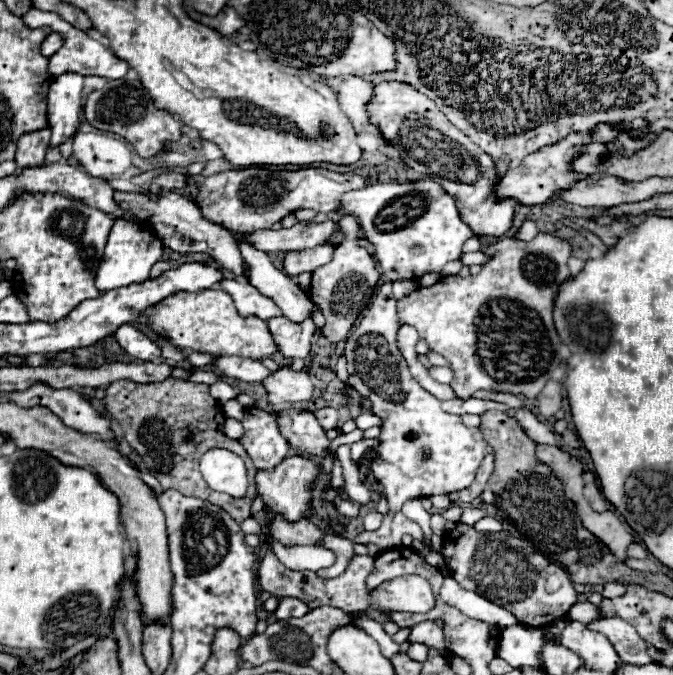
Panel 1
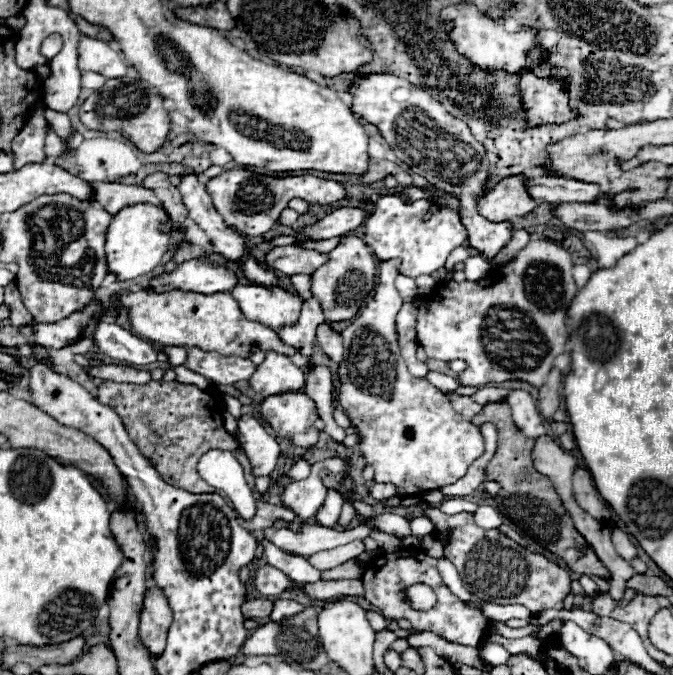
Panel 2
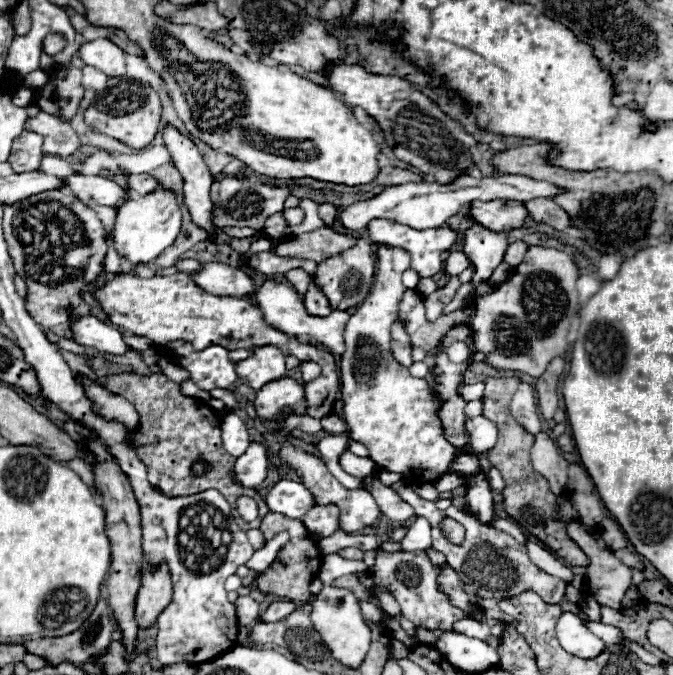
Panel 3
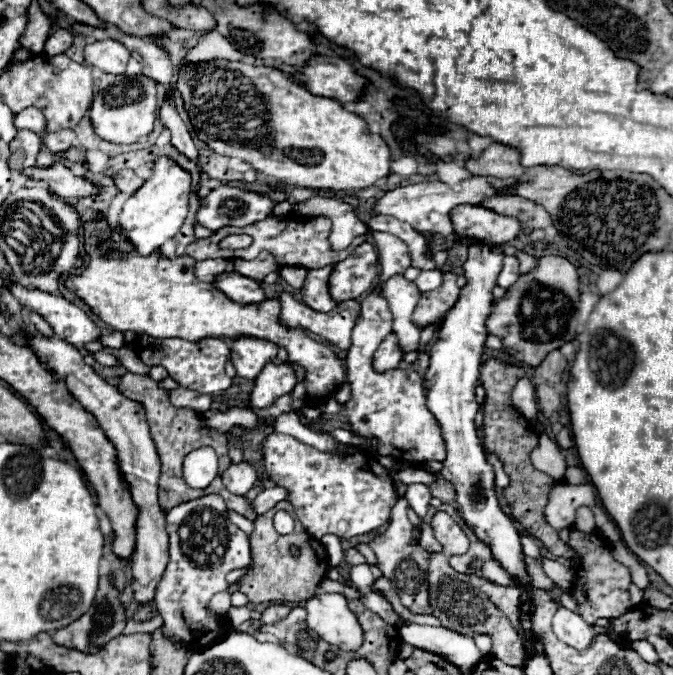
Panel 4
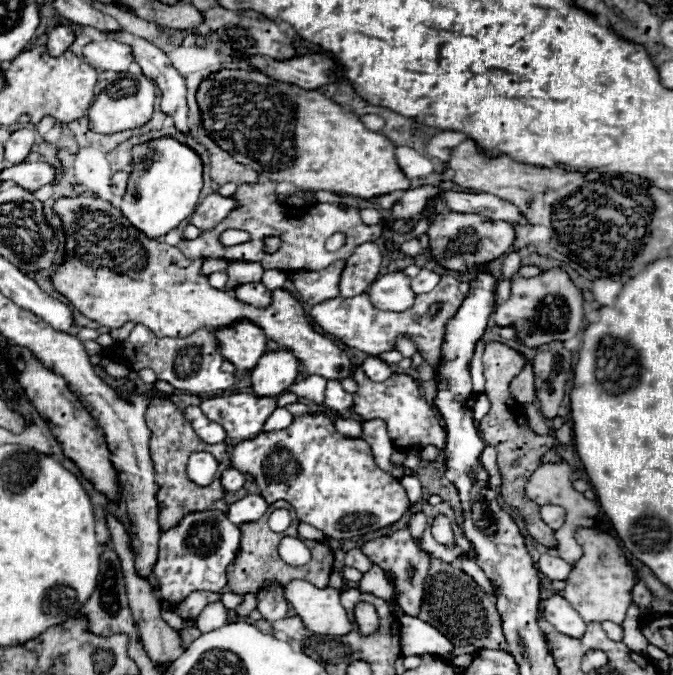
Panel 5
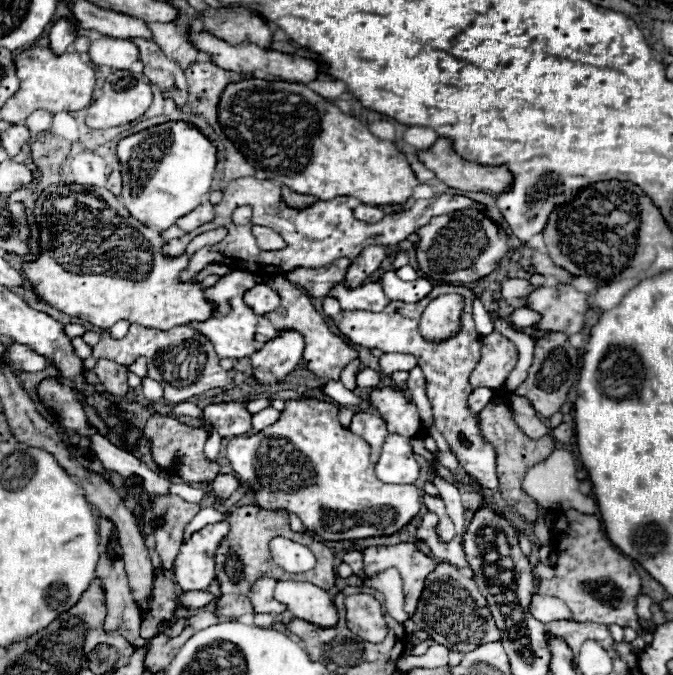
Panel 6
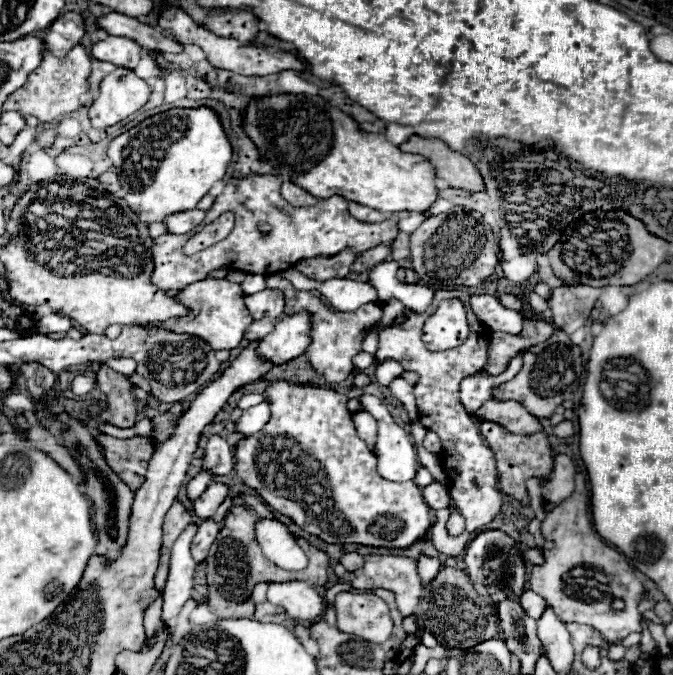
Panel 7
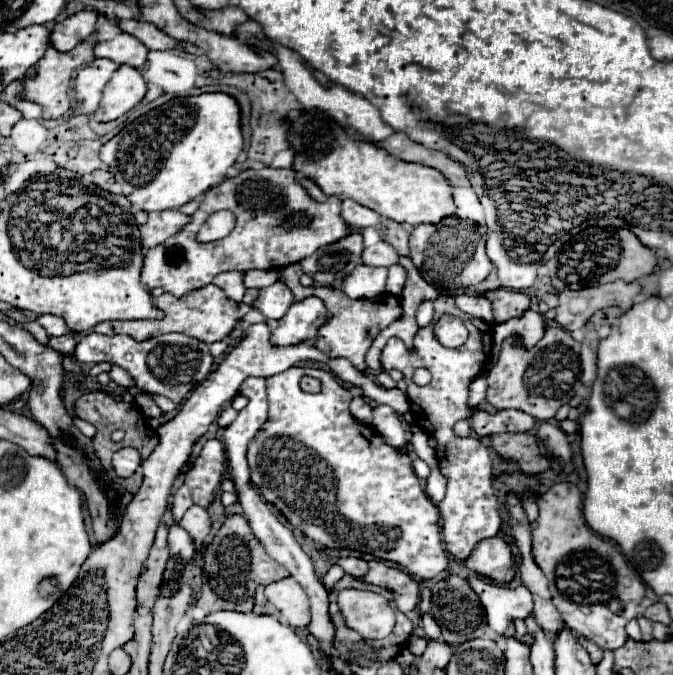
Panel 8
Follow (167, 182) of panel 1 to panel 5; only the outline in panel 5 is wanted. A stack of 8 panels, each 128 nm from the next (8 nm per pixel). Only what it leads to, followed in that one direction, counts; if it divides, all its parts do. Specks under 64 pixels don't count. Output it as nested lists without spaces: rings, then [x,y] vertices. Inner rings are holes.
[[[116,172],[112,176],[112,194],[118,194],[122,196],[126,192],[126,180],[128,180],[128,172]]]

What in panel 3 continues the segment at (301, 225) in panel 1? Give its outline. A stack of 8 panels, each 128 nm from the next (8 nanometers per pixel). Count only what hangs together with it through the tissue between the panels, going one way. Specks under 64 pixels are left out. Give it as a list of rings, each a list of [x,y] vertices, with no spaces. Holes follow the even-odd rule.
[[[460,176],[450,184],[406,182],[406,184],[398,184],[398,186],[388,186],[386,190],[382,190],[378,196],[374,196],[370,200],[346,206],[338,214],[338,222],[346,230],[360,230],[372,218],[390,218],[398,224],[406,224],[416,230],[426,230],[426,228],[438,228],[438,226],[446,224],[446,220],[456,216],[458,210],[464,204],[470,204],[472,200],[488,202],[488,200],[504,198],[504,200],[524,202],[524,200],[532,200],[532,198],[552,198],[558,192],[560,192],[558,186],[552,186],[550,182],[540,182],[540,180],[534,180],[528,176],[484,176],[480,180]]]

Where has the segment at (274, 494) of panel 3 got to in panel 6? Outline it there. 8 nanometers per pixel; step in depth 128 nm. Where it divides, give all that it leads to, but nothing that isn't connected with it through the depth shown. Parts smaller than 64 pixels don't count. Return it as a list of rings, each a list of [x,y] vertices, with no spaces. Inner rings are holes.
[[[202,508],[202,510],[184,526],[182,544],[186,544],[186,542],[192,538],[194,532],[202,530],[204,526],[208,526],[208,524],[212,524],[212,522],[220,522],[220,520],[226,520],[226,516],[220,514],[220,512],[216,512],[216,510],[212,510],[212,508]]]

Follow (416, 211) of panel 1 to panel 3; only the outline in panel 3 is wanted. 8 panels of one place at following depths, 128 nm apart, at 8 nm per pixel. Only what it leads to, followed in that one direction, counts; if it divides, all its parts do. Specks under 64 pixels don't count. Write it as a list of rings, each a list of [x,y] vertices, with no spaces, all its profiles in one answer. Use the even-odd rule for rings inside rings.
[[[374,218],[372,222],[368,222],[368,234],[372,238],[372,242],[376,244],[390,244],[390,246],[400,246],[404,250],[410,252],[412,256],[412,264],[410,268],[418,272],[418,276],[434,276],[436,272],[440,272],[442,268],[442,260],[440,260],[440,252],[450,250],[454,240],[456,240],[456,232],[442,226],[442,228],[428,228],[428,230],[414,230],[410,226],[392,222],[388,218]]]

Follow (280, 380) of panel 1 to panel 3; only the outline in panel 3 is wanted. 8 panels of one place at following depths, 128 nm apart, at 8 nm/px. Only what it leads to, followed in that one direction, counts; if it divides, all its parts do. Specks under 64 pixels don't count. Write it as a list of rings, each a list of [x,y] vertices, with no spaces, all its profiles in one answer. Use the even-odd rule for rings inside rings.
[[[258,346],[254,354],[236,364],[238,378],[254,390],[260,390],[266,382],[286,376],[284,354],[276,346]]]

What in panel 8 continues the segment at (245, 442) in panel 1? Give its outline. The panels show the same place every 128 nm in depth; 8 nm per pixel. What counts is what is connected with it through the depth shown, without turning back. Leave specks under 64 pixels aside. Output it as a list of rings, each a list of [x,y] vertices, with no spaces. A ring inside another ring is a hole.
[[[192,506],[188,508],[188,512],[184,514],[184,518],[180,520],[180,524],[192,538],[194,542],[194,550],[198,552],[202,548],[202,544],[208,540],[210,534],[210,516],[208,510],[200,508],[200,506]]]

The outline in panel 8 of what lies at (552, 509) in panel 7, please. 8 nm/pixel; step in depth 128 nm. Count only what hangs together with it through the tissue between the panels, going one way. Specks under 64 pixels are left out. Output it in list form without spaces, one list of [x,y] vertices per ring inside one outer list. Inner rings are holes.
[[[570,482],[554,484],[546,494],[540,496],[538,508],[540,508],[540,516],[532,522],[532,536],[534,536],[532,552],[536,564],[548,578],[548,590],[552,594],[552,600],[560,616],[568,626],[572,626],[572,630],[586,636],[602,650],[614,650],[622,646],[626,642],[626,624],[640,614],[640,600],[644,598],[646,586],[628,568],[628,562],[620,552],[618,544],[588,528],[582,516],[582,498],[576,484]],[[608,604],[616,604],[616,612],[612,612]]]

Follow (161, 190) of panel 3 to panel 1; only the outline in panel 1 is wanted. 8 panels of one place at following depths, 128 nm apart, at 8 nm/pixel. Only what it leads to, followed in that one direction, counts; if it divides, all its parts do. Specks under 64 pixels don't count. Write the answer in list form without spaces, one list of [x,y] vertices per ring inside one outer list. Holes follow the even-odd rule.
[[[116,218],[112,224],[112,230],[108,234],[104,258],[100,262],[100,270],[96,272],[96,288],[100,292],[106,292],[112,288],[122,288],[122,286],[130,286],[134,282],[148,280],[150,268],[158,260],[162,260],[162,254],[164,254],[164,244],[150,230],[150,226],[146,226],[142,222],[130,222],[124,218]]]

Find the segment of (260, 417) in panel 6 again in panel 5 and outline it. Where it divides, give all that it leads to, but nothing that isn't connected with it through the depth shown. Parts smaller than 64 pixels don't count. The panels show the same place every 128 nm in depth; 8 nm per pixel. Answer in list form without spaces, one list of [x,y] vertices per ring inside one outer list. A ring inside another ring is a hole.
[[[276,408],[276,410],[266,418],[262,430],[268,430],[268,432],[270,432],[270,430],[282,430],[282,428],[286,428],[292,420],[294,420],[294,416],[292,416],[286,408]]]

